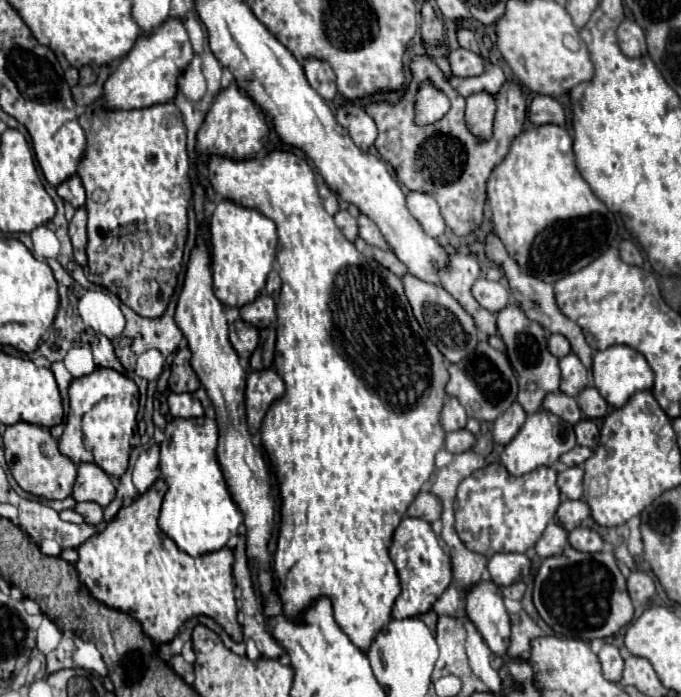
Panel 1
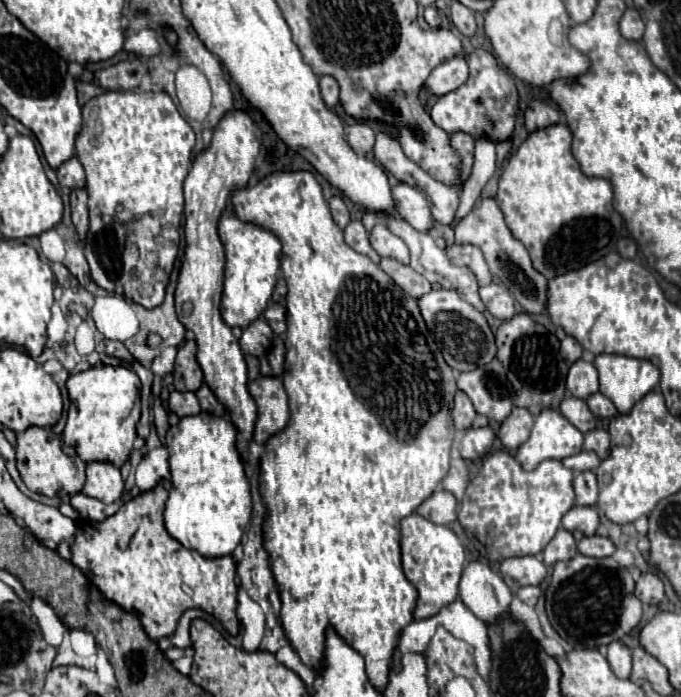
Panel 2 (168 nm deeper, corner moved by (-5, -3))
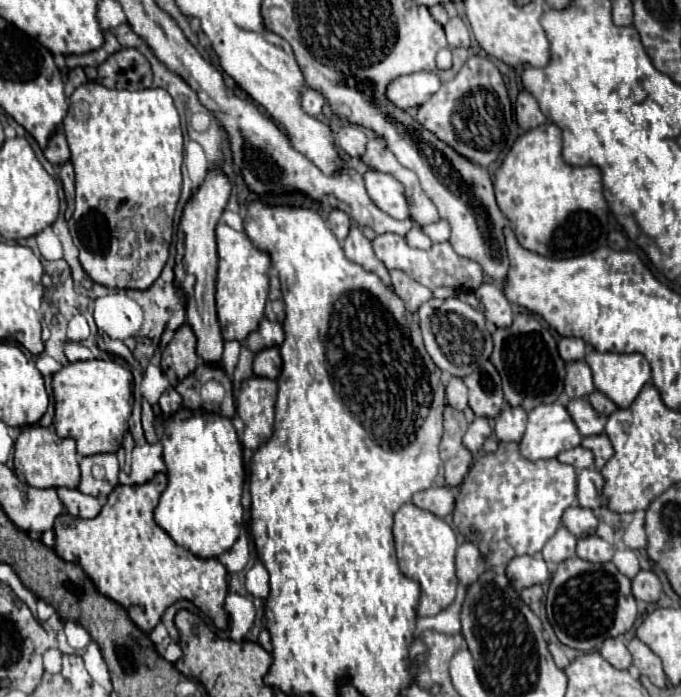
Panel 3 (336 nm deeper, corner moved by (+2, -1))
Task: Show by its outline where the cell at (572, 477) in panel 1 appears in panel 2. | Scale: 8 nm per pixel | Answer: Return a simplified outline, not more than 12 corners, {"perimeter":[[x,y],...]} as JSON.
{"perimeter":[[579,472],[573,488],[579,506],[597,502],[595,472]]}

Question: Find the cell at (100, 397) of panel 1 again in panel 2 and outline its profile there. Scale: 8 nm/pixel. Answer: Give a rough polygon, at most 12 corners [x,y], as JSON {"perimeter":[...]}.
{"perimeter":[[125,366],[71,374],[63,442],[121,468],[139,422]]}

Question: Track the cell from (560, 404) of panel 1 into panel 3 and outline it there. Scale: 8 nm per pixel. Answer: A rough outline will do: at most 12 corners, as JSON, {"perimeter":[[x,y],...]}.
{"perimeter":[[586,398],[570,400],[568,412],[582,436],[604,432],[608,418]]}

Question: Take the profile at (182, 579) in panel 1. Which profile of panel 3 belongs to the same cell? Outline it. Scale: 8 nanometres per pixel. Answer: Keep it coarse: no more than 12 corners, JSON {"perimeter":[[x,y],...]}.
{"perimeter":[[166,474],[66,512],[54,550],[144,632],[182,598],[220,630],[228,572],[154,522]]}

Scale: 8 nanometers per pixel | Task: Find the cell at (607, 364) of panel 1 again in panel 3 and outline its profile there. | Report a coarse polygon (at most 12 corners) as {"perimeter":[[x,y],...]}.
{"perimeter":[[590,352],[594,386],[618,408],[650,380],[642,354]]}

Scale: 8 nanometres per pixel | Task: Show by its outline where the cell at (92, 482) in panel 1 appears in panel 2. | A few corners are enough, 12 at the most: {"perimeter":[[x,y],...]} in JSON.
{"perimeter":[[89,462],[81,492],[113,504],[123,494],[119,468]]}

